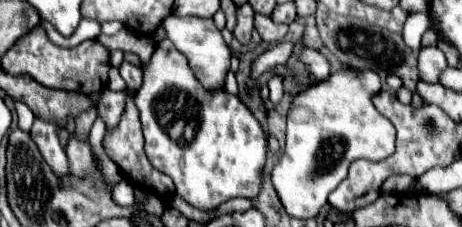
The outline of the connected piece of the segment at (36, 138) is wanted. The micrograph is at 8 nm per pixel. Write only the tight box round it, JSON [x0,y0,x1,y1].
[30,119,72,179]

